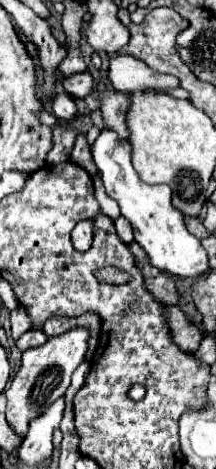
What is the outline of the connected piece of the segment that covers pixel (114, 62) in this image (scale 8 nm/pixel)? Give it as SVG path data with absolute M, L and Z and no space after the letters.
M123 54L111 58L109 66L109 80L113 88L121 94L135 92L139 88L159 88L159 90L173 90L179 88L179 80L169 74L159 74L151 70L145 62L135 56Z

